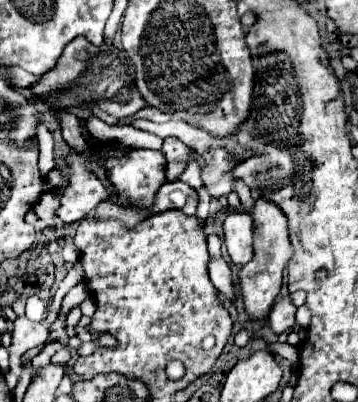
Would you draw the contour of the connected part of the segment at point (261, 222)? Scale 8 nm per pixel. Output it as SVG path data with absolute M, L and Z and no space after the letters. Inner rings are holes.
M258 198L252 208L252 216L254 216L254 224L256 224L256 228L254 228L254 232L256 232L254 260L250 264L242 266L242 270L238 274L238 286L240 286L240 294L242 294L244 308L246 308L248 316L252 320L262 320L262 318L268 318L270 308L272 308L276 296L280 294L282 274L290 260L292 244L288 238L288 222L276 204L270 204L268 200Z

